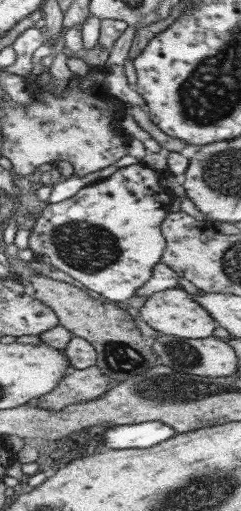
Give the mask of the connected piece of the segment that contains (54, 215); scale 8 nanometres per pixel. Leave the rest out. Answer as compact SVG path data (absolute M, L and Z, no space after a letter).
M142 163L120 167L103 181L88 185L87 187L82 187L74 197L70 197L70 199L66 199L66 201L61 201L60 203L51 203L46 206L40 217L38 217L38 222L35 223L35 226L30 231L29 248L32 249L32 251L36 251L35 260L42 263L50 263L58 270L63 271L73 279L76 279L76 281L79 281L87 289L95 291L107 300L126 302L132 295L134 295L138 287L148 281L152 266L160 262L160 257L162 256L165 247L165 239L162 237L160 224L166 217L168 207L174 199L173 193L158 183L158 180L164 178L165 174L162 172L156 172L154 169L150 168L151 167L142 165Z

